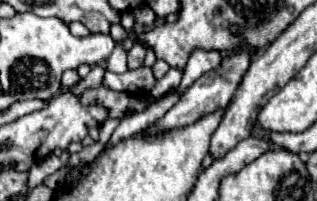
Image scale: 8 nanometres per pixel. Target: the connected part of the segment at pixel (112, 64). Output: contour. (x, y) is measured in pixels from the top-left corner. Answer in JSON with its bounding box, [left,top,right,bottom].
[106,44,126,72]

